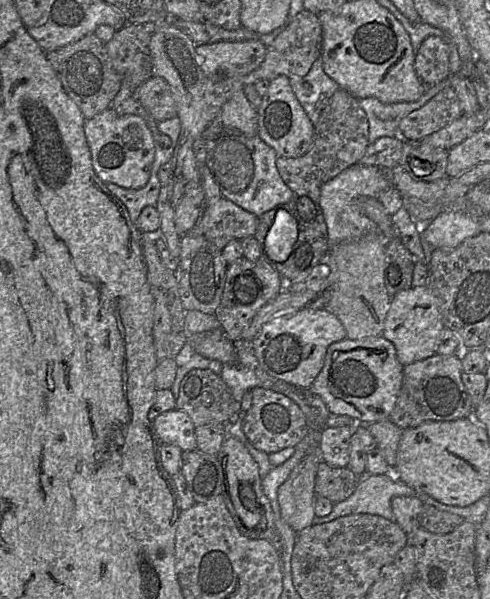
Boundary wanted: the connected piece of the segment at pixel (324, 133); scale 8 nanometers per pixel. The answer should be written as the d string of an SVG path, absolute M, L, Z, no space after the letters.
M340 88L329 99L315 125L314 139L310 149L300 157L286 158L278 156L276 166L285 184L298 195L308 195L319 203L321 186L349 166L356 164L364 156L368 147L369 121L365 111L359 105L358 98Z

